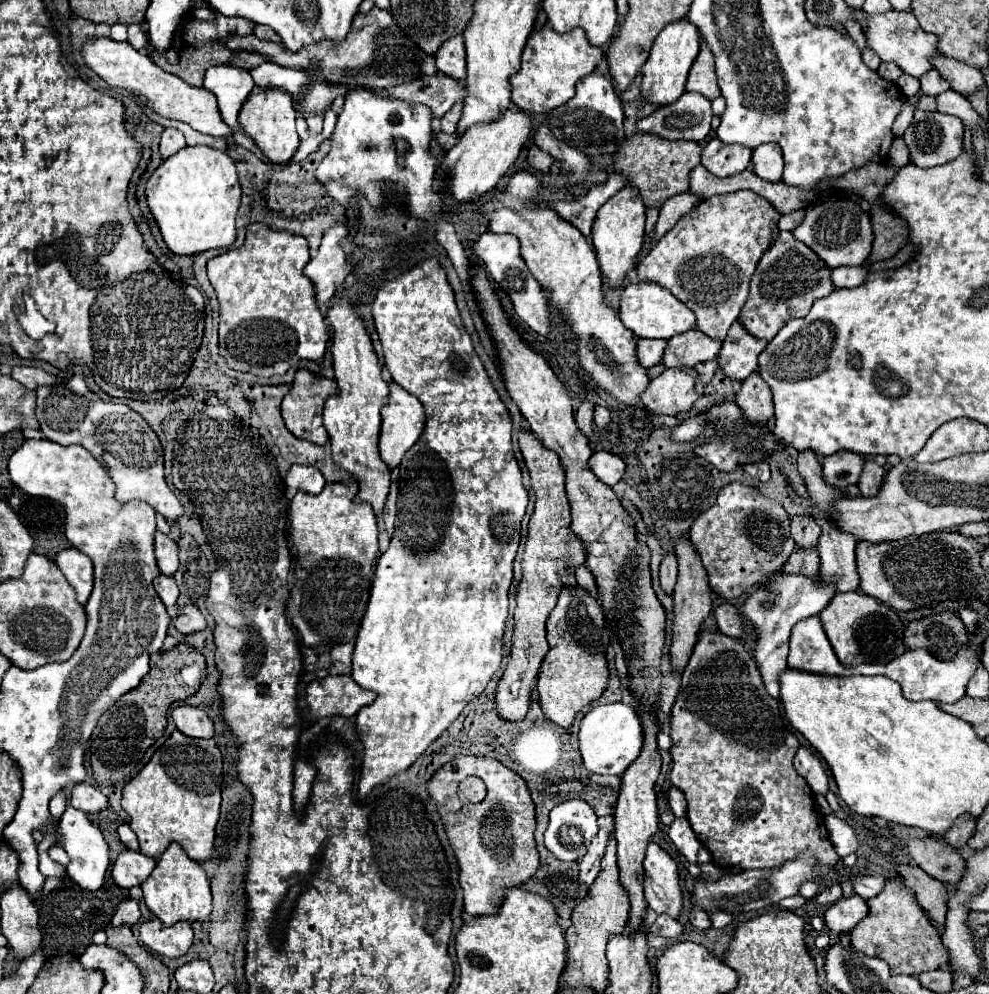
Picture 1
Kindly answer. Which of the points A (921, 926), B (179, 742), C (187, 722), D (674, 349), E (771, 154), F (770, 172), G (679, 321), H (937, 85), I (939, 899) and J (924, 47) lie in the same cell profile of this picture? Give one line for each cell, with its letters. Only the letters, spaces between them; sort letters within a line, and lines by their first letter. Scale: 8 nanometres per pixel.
A
B
C
D
E F
G
H
I
J

